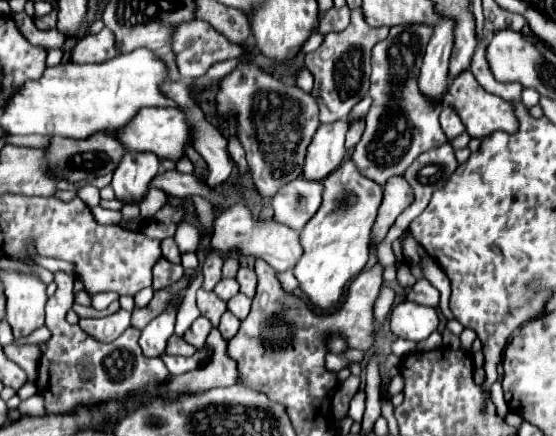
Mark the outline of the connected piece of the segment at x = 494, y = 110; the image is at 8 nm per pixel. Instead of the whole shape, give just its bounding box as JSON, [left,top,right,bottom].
[443,70,517,138]

